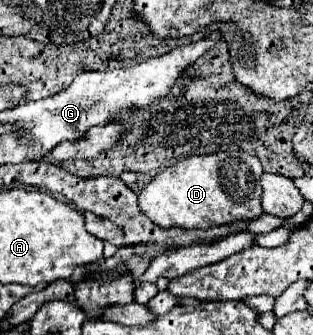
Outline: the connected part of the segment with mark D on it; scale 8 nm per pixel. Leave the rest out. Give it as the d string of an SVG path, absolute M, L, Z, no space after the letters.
M213 153L179 159L155 175L139 193L141 211L161 229L211 229L257 219L261 209L261 161L247 153Z

